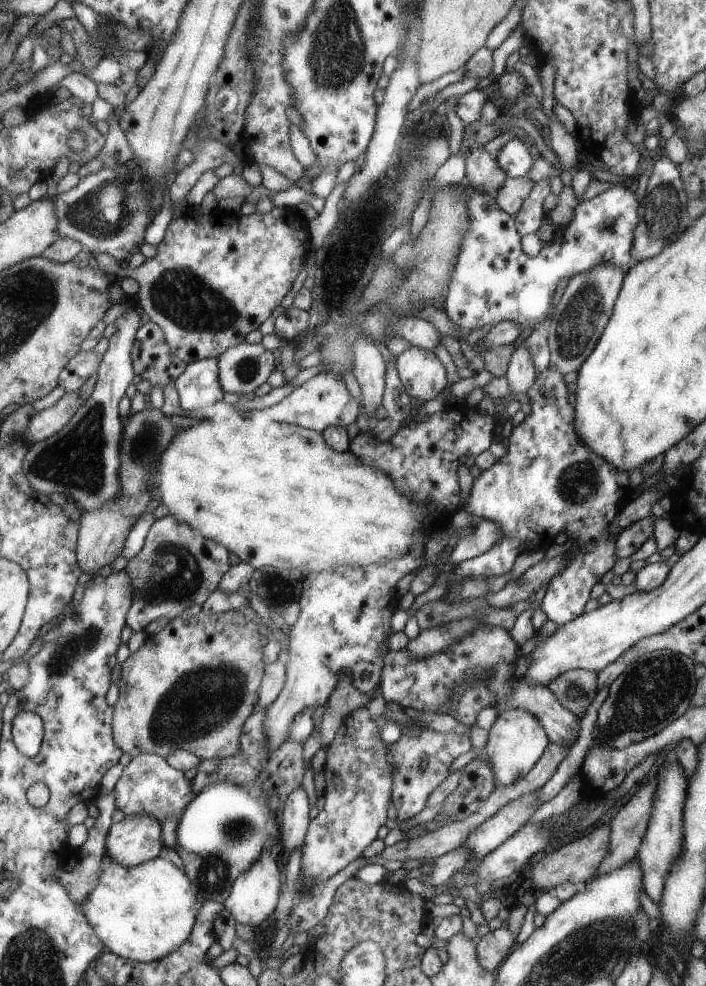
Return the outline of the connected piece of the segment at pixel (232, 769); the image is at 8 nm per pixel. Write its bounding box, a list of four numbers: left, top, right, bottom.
[190,711,267,795]

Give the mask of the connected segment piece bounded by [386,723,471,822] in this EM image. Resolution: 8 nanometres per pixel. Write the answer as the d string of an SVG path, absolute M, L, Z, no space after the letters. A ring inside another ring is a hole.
M397 724L400 735L393 743L387 743L390 766L394 769L391 802L395 807L395 821L401 822L415 816L425 807L429 793L449 775L449 765L459 754L471 748L468 730L462 734L452 731L439 733L431 729L412 729L409 725Z

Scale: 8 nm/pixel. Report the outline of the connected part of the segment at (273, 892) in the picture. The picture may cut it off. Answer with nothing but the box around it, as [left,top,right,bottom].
[222,850,281,928]

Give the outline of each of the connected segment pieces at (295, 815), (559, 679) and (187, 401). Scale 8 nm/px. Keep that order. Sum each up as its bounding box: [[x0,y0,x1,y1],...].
[[279,786,309,862],[547,669,597,718],[174,357,223,409]]

